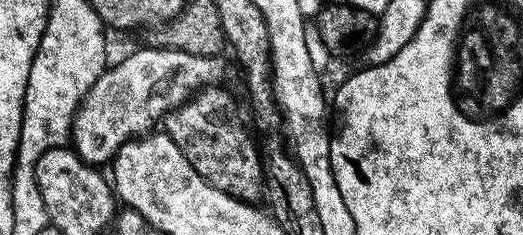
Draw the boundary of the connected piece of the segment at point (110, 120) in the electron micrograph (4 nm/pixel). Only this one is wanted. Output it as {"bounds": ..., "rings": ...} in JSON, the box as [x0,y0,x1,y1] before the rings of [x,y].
{"bounds":[70,45,223,165],"rings":[[[144,45],[140,51],[125,56],[116,67],[115,64],[108,66],[97,81],[93,81],[71,120],[70,146],[81,161],[92,165],[110,164],[121,145],[152,134],[158,119],[159,122],[166,120],[170,111],[178,111],[179,106],[196,93],[214,88],[223,75],[219,61],[209,55]]]}

